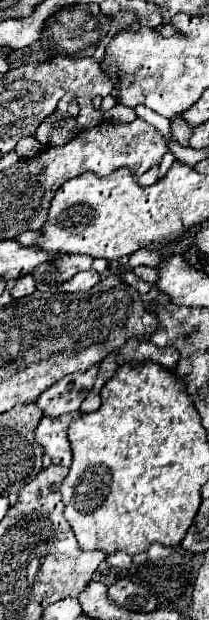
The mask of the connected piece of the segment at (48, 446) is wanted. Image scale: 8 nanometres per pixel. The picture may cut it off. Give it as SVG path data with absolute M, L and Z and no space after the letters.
M80 413L60 415L60 417L44 417L36 427L36 441L42 445L44 453L52 459L52 463L70 467L72 449L68 441L68 427Z

